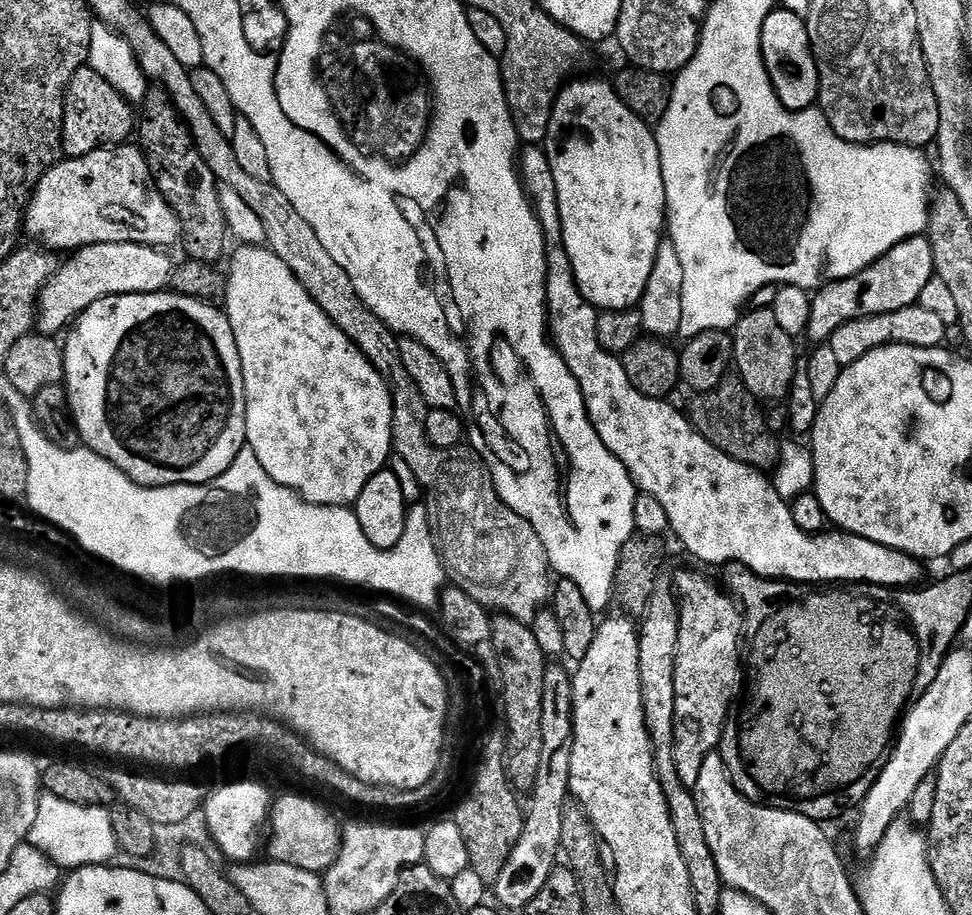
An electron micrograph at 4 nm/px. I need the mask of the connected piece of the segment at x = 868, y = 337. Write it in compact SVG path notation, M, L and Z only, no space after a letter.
M914 303L908 308L894 310L886 314L874 314L866 318L858 318L854 322L846 322L846 326L838 326L834 334L826 341L826 346L834 350L841 366L858 362L870 350L878 350L887 344L905 344L919 348L938 348L945 343L945 324L934 314L922 310L919 303Z

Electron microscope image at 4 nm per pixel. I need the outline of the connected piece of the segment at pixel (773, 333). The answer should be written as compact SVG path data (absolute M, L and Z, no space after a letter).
M752 308L741 315L735 328L731 329L732 358L734 372L737 372L739 383L761 402L784 402L792 392L792 383L796 380L796 344L797 341L782 330L772 308Z

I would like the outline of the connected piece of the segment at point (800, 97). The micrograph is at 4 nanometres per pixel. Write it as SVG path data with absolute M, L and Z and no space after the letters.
M782 6L777 7L776 11L764 17L764 25L760 31L760 45L764 65L770 74L770 82L782 106L789 108L791 112L805 112L807 108L813 107L820 94L820 83L818 66L812 57L805 17L790 14L790 10Z

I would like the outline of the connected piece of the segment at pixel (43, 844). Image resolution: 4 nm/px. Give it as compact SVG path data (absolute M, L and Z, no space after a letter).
M47 794L40 797L38 818L30 830L27 843L42 850L42 854L46 854L46 858L50 858L61 870L104 866L118 856L109 809L74 806L74 802L62 802L62 798Z

